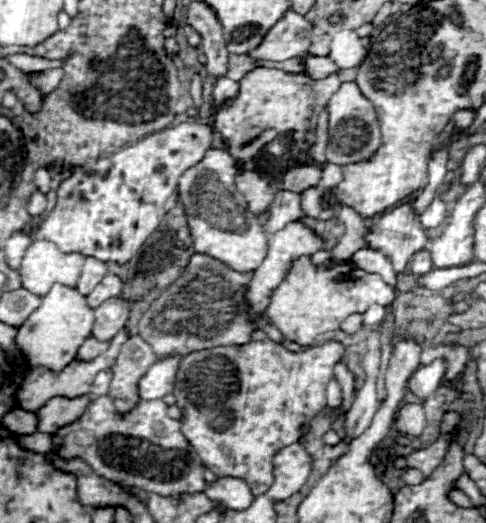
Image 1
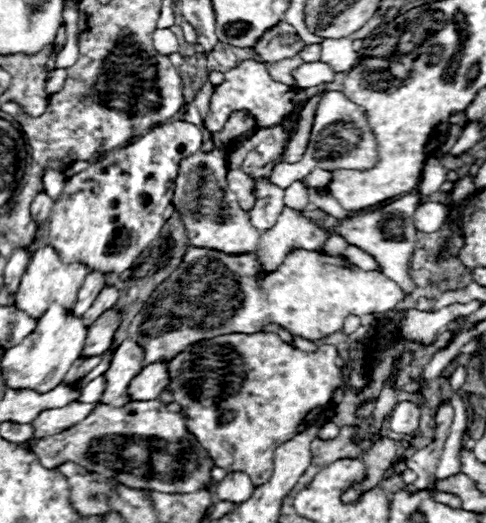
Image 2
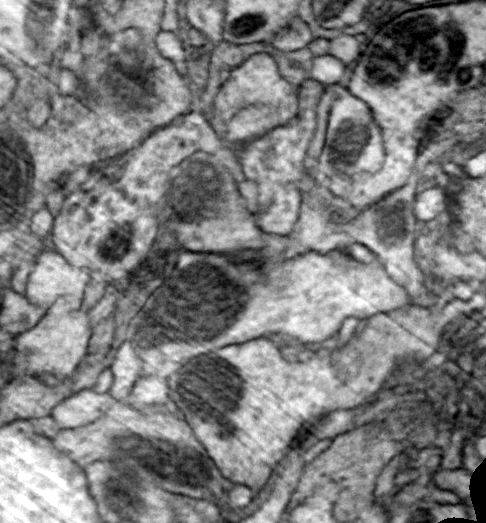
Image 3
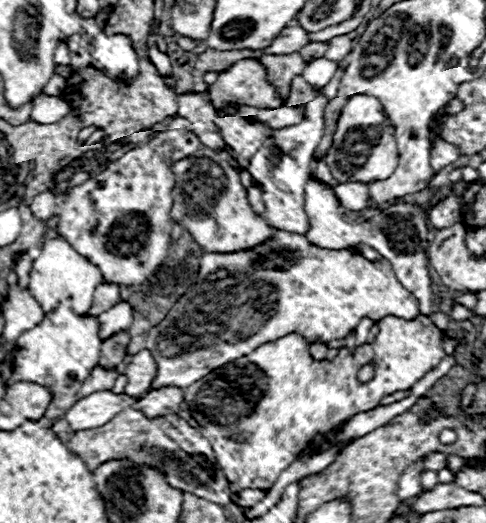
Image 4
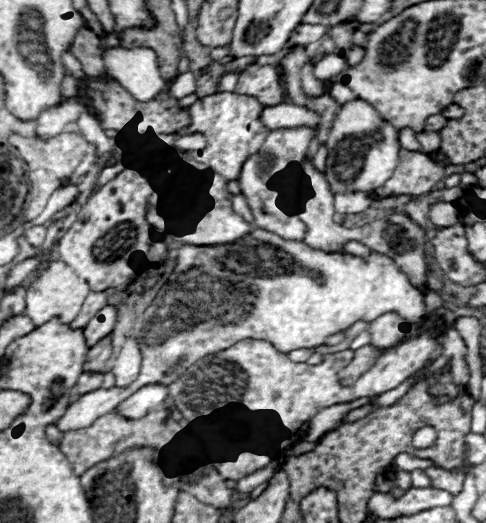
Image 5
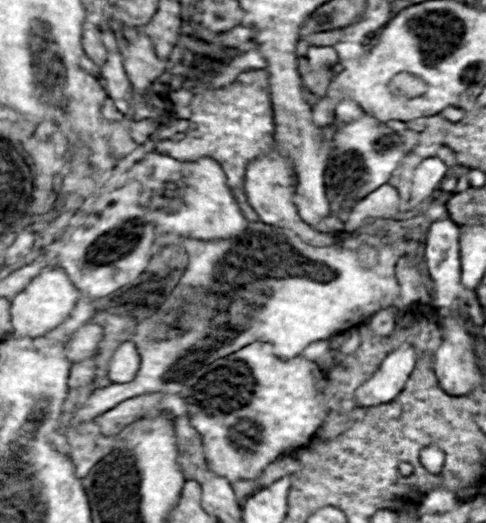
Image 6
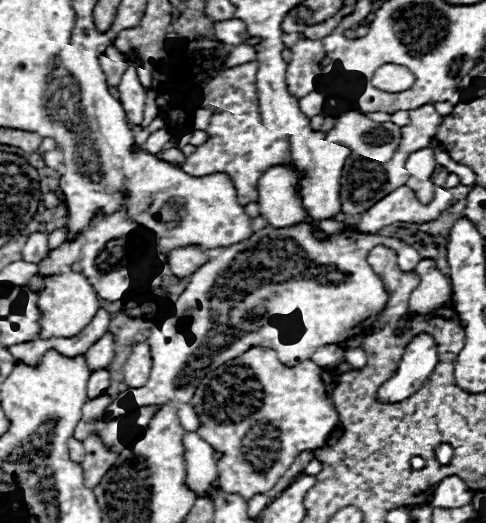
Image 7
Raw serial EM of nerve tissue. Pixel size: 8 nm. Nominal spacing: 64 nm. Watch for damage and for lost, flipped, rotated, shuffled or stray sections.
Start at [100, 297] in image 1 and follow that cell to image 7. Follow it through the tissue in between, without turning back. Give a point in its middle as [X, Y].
[101, 355]

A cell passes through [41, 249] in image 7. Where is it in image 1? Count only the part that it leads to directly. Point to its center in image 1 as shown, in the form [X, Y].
[37, 204]

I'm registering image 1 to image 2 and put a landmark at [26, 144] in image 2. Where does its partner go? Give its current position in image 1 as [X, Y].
[22, 148]

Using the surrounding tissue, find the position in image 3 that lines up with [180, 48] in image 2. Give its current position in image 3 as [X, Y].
[183, 51]

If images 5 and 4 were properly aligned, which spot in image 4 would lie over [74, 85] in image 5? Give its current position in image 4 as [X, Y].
[66, 83]

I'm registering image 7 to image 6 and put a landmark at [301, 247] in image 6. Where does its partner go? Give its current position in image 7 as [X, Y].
[310, 249]

